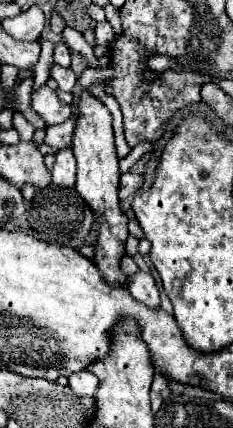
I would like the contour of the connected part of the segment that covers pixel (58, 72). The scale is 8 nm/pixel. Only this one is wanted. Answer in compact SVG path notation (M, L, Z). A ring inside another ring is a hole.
M52 63L52 67L50 67L50 77L58 81L62 91L72 91L72 87L76 83L74 71L70 67L58 67L56 63Z

